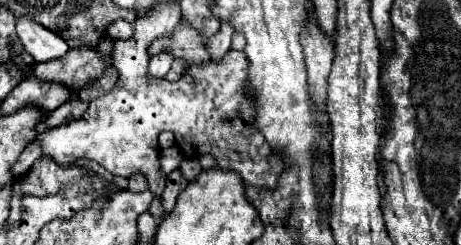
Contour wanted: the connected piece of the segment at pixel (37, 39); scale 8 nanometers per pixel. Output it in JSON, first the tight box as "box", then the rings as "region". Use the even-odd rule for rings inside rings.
{"box":[16,16,68,62],"region":[[[22,16],[16,18],[16,34],[22,40],[24,50],[34,58],[34,62],[48,62],[60,58],[68,48],[68,44],[42,24]]]}

